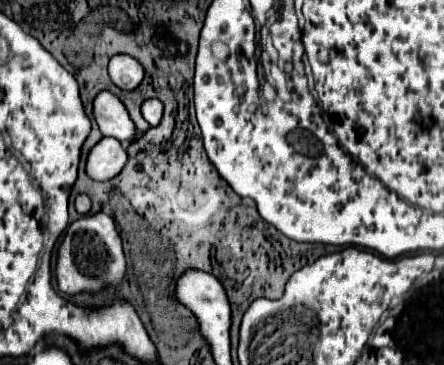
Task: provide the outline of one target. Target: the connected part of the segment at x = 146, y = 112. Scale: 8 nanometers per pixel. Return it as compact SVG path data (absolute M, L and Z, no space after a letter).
M146 99L142 103L142 117L152 125L156 127L160 123L160 117L162 117L162 103L158 99Z

